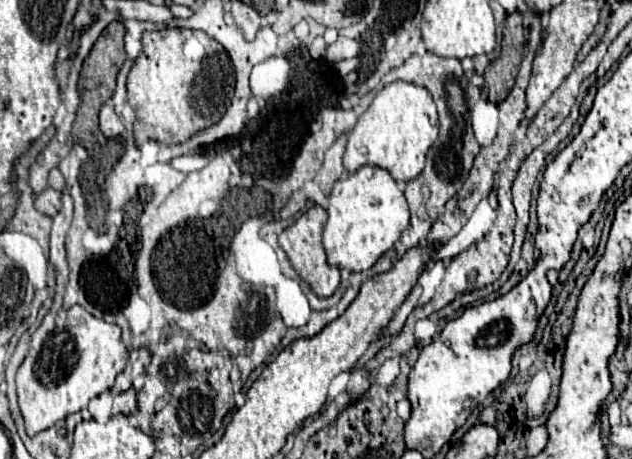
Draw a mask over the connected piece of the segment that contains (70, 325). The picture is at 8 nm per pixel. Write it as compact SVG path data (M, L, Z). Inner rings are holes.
M63 192L63 206L59 214L53 218L53 230L51 230L51 260L57 270L57 294L43 324L31 336L29 354L17 372L17 400L29 436L35 436L53 426L55 422L67 418L69 414L87 408L91 398L99 396L101 392L113 386L117 374L123 372L125 362L129 358L121 342L119 326L97 320L81 306L73 306L69 310L61 306L63 292L67 306L65 274L69 274L69 270L65 260L65 236L71 220L73 220L73 200L67 192Z

